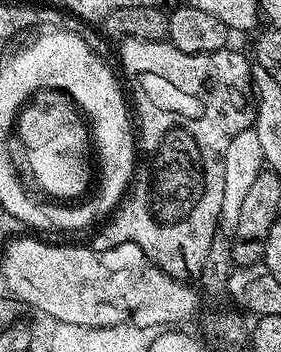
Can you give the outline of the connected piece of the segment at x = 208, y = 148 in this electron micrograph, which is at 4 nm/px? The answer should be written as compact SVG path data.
M126 38L120 46L122 48L119 47L117 53L126 71L126 80L134 83L134 100L138 103L136 120L142 123L140 159L128 191L109 219L101 225L103 228L98 240L110 248L134 243L150 259L147 261L153 267L177 280L194 282L199 279L204 258L220 232L224 206L224 154L228 150L228 142L254 122L254 109L247 92L252 80L252 64L231 50L184 54L184 50L176 50L176 46L161 40Z

